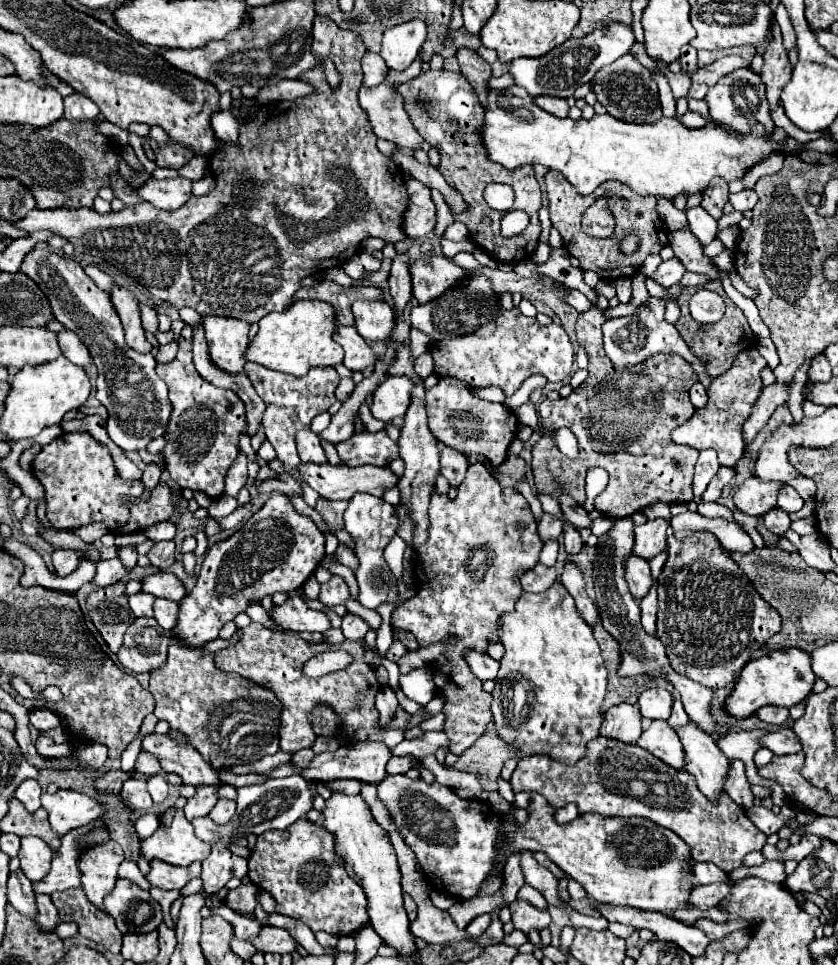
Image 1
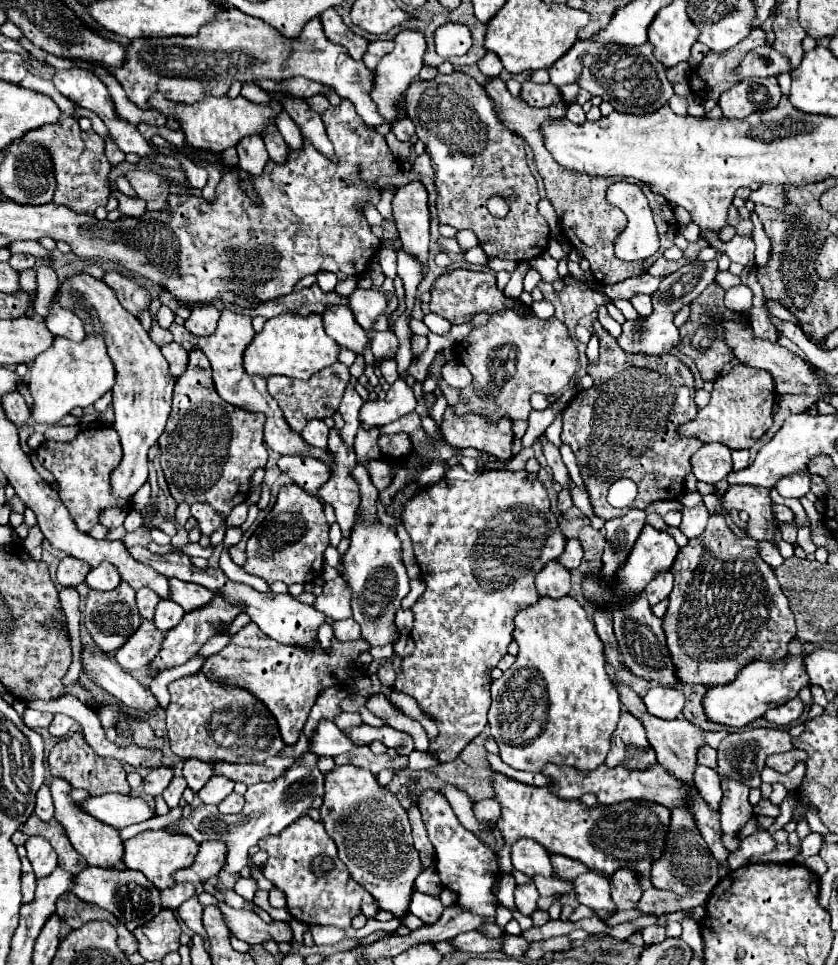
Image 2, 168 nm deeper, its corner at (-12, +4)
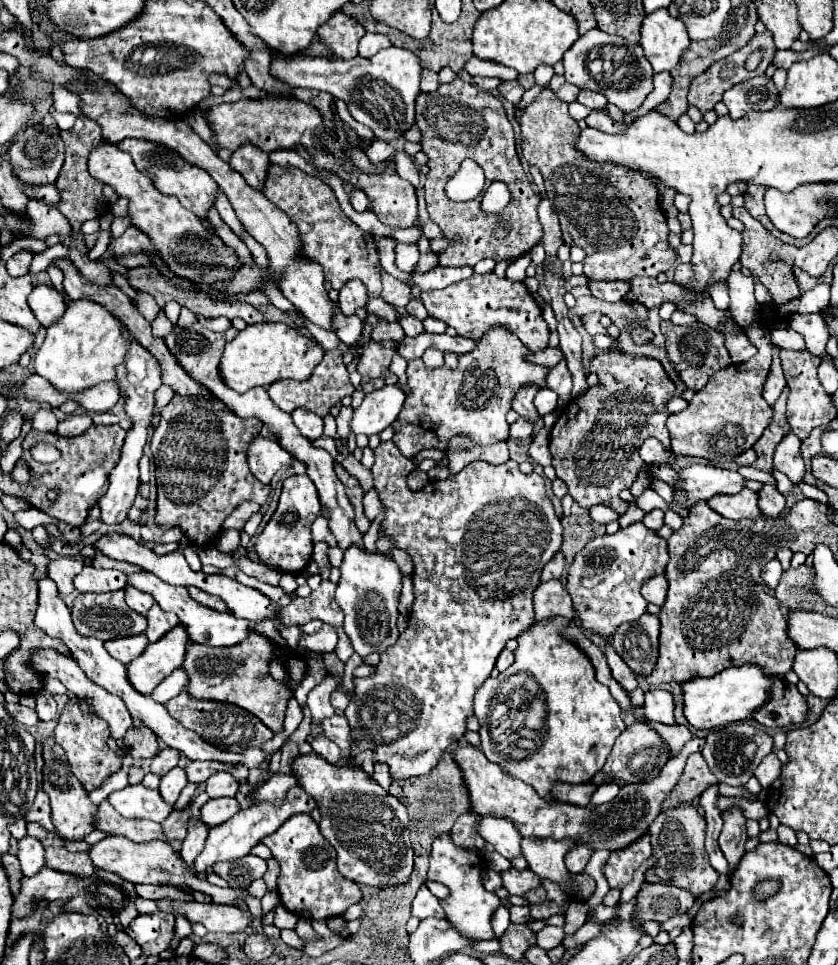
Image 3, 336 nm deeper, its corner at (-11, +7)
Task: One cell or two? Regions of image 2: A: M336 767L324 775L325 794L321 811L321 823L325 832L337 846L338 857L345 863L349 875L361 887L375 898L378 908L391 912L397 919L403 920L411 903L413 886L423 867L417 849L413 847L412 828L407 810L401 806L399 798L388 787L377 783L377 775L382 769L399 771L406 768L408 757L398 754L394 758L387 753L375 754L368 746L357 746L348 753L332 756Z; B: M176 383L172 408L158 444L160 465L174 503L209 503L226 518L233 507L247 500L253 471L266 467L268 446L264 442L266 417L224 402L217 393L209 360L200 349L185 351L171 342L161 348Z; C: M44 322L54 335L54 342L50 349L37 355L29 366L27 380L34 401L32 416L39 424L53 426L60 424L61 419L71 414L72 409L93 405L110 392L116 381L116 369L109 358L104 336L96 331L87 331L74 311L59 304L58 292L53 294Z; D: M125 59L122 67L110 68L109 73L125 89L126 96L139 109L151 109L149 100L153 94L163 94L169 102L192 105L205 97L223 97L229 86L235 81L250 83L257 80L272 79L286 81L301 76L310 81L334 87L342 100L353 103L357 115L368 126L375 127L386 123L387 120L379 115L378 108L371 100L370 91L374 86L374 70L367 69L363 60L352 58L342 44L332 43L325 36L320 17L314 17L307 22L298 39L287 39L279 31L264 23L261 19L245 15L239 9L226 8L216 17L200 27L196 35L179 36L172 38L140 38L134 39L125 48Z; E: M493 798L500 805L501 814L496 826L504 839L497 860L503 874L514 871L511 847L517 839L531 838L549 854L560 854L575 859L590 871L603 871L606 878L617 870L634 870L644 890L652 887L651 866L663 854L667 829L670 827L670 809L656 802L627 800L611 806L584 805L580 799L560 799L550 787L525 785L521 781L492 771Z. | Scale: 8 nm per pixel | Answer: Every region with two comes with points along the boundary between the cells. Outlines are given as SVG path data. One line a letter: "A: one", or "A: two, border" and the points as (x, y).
A: two, border (336, 766), (344, 763), (353, 764), (366, 768), (376, 775)
B: two, border (188, 352), (185, 370), (175, 379)
C: two, border (87, 331), (80, 341), (72, 340), (66, 336), (54, 336)
D: one
E: one

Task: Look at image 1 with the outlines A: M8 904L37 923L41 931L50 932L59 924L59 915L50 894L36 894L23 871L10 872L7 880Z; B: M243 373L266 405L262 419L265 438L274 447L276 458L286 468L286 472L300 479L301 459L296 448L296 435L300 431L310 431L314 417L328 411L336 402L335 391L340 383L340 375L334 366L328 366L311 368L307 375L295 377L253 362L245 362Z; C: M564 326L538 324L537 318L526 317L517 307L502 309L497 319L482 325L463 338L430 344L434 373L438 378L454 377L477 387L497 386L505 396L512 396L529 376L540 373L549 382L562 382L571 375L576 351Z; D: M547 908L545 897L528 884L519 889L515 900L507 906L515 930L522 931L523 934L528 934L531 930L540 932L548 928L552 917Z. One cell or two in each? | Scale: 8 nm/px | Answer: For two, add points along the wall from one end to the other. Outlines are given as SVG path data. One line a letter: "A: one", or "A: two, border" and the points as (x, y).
A: two, border (36, 894), (35, 902), (38, 913), (35, 919)
B: one
C: one
D: two, border (516, 898), (526, 900), (535, 907), (546, 910)

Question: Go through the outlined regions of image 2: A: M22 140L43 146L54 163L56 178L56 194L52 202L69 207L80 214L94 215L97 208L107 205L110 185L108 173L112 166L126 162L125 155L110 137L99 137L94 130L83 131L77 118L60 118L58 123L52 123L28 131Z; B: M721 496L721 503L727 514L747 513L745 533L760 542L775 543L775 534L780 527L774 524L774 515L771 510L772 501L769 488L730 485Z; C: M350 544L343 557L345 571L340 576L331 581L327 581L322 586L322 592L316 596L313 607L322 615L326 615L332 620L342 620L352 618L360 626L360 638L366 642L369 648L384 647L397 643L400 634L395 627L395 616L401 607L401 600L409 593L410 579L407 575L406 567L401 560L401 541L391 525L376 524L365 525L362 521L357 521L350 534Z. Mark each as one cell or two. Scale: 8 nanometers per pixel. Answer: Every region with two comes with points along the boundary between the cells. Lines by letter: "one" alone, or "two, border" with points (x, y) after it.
A: two, border (104, 139), (104, 157), (112, 165)
B: one
C: two, border (340, 576), (351, 593), (349, 606), (352, 617)

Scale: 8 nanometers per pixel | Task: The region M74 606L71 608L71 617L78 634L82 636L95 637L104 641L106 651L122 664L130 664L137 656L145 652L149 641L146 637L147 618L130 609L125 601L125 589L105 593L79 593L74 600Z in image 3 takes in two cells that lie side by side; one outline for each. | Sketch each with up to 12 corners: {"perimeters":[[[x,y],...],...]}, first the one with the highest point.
{"perimeters":[[[125,589],[79,593],[78,634],[107,641],[145,633]],[[146,633],[104,641],[106,651],[124,665],[141,656]]]}

